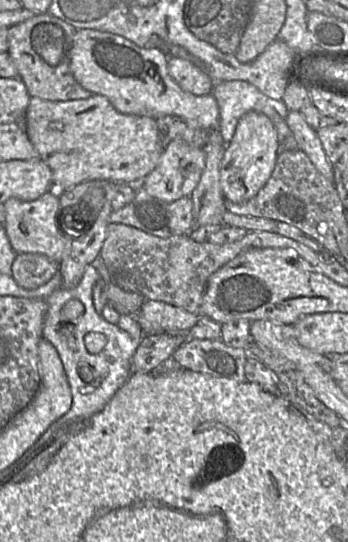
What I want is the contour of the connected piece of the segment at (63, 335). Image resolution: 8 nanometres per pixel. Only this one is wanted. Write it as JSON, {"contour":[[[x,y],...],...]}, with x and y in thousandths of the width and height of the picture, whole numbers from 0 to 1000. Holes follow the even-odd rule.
{"contour":[[[256,487],[247,491],[224,524],[207,531],[187,531],[175,526],[175,509],[167,504],[132,524],[75,539],[75,546],[86,552],[126,552],[135,557],[138,568],[124,600],[124,624],[149,633],[161,642],[204,716],[207,749],[187,766],[161,777],[170,779],[167,793],[204,779],[253,773],[287,760],[307,747],[330,725],[374,696],[376,664],[405,631],[405,625],[382,624],[368,613],[351,609],[333,598],[310,594],[279,577],[267,557],[267,530],[287,515],[290,507],[284,500],[264,487]],[[207,552],[227,554],[241,565],[241,574],[221,587],[187,594],[181,592],[181,568],[190,559]],[[259,613],[284,613],[307,622],[302,640],[273,653],[259,651],[241,633],[244,618]]]}

